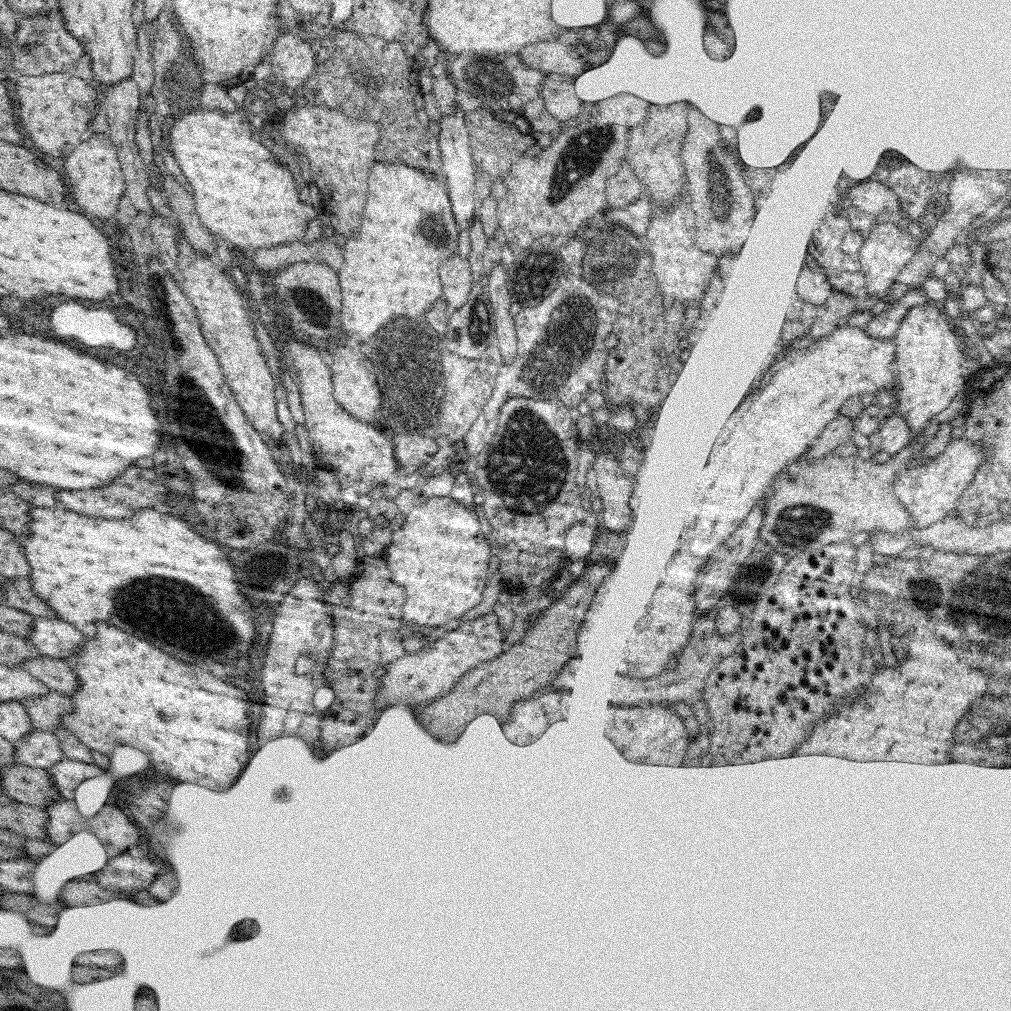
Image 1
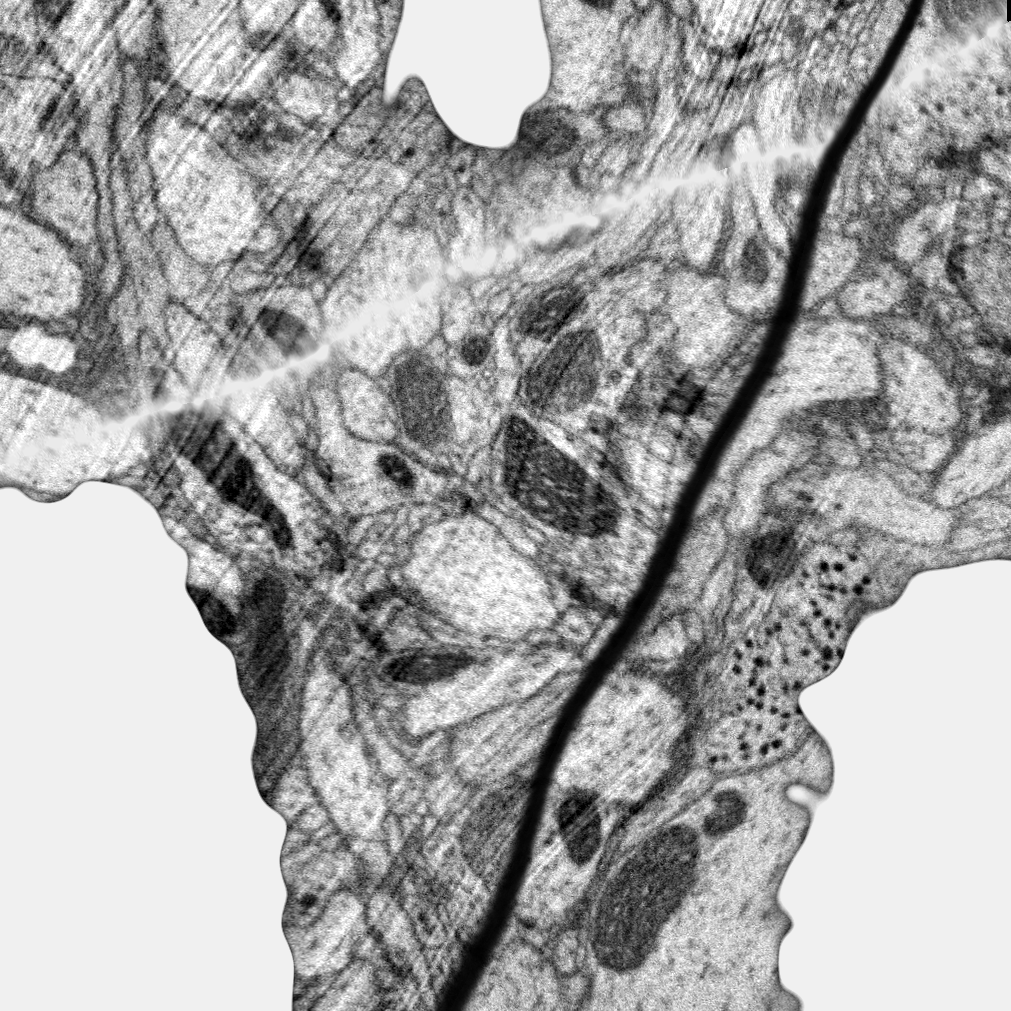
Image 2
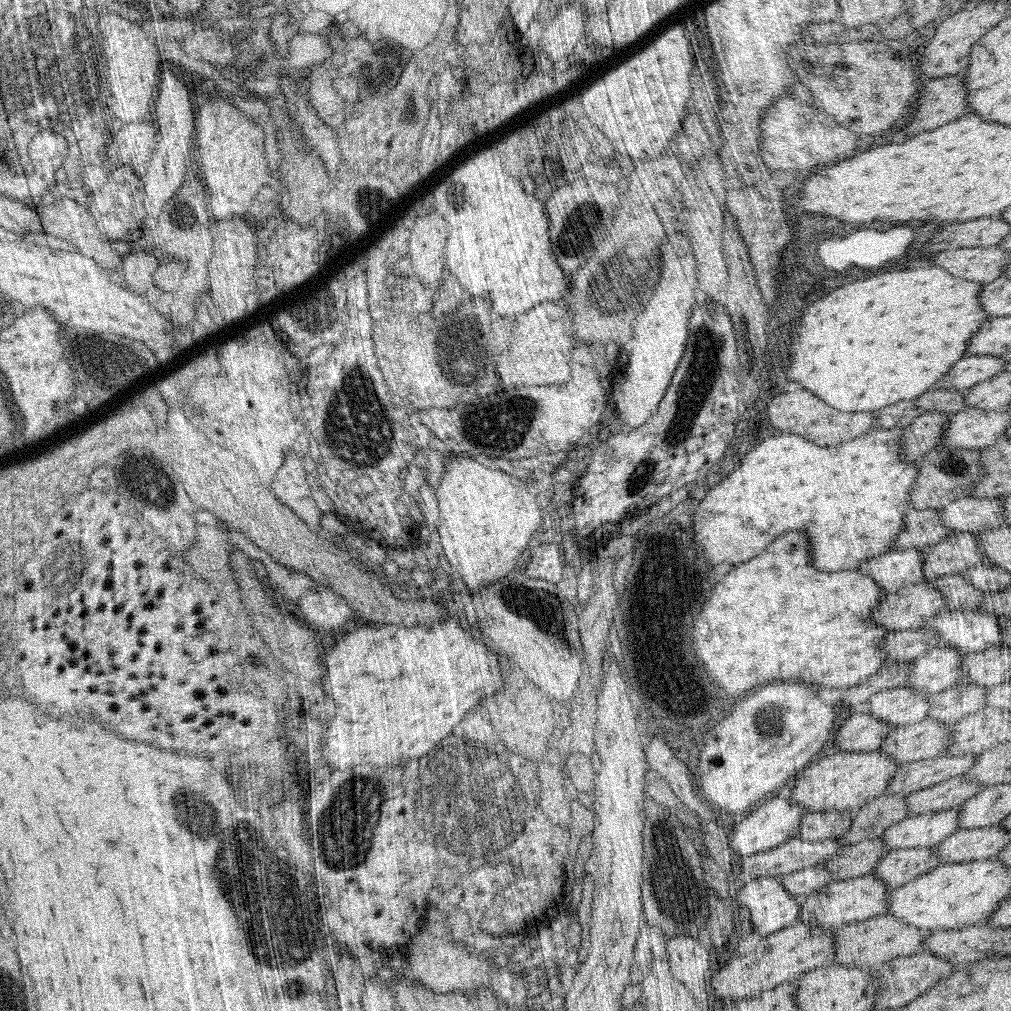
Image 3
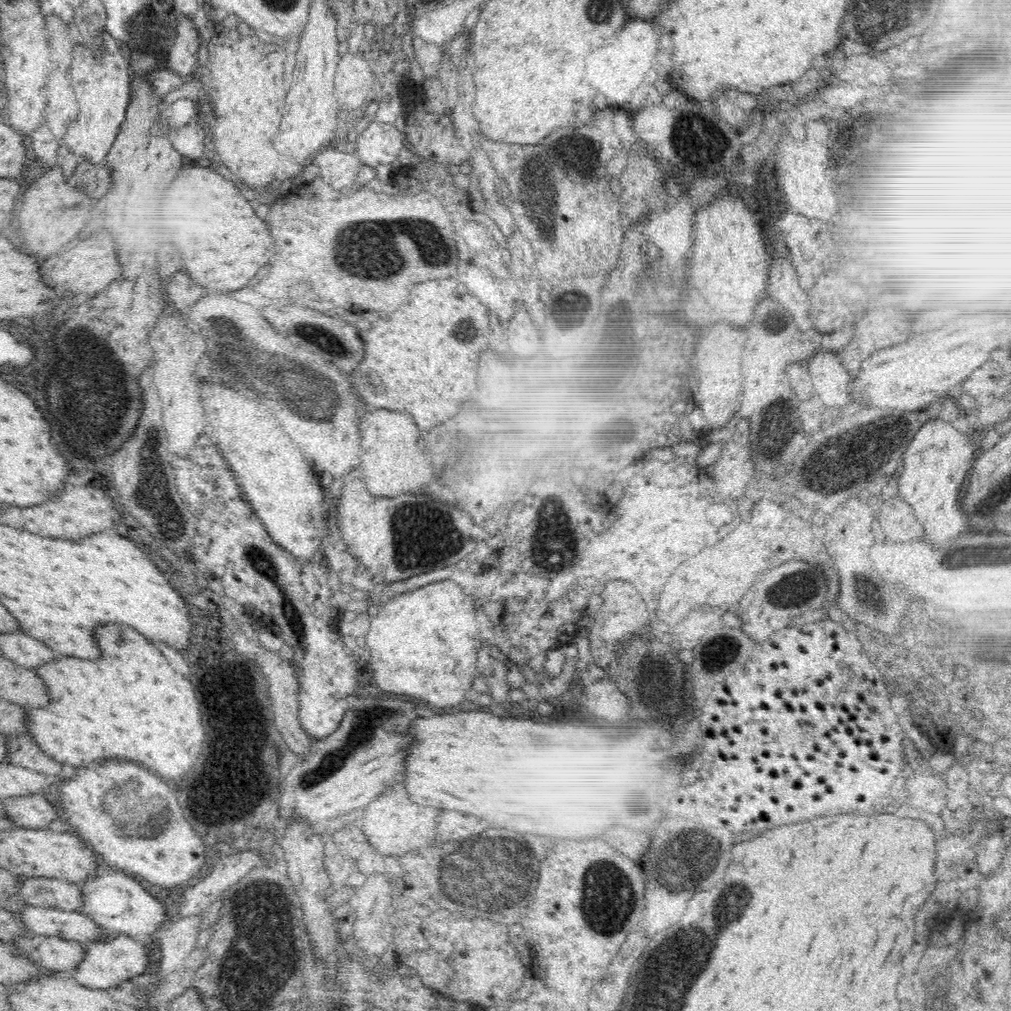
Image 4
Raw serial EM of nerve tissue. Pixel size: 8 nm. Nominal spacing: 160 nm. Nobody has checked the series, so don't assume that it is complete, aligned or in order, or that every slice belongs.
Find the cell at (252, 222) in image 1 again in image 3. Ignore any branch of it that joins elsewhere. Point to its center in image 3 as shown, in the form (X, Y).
(629, 96)

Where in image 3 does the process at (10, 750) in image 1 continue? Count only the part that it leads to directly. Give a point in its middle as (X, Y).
(958, 701)

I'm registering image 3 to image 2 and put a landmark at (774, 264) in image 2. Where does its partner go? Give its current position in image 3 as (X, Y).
(168, 195)

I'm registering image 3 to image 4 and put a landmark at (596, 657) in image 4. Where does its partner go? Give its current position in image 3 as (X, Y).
(337, 559)

